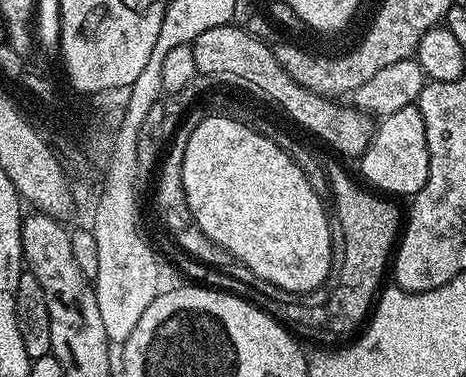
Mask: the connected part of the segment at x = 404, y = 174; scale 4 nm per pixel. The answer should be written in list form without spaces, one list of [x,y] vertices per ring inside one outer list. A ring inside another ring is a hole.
[[[411,105],[399,111],[383,116],[375,124],[370,145],[359,156],[360,171],[363,182],[371,185],[377,192],[388,197],[416,195],[430,169],[430,153],[426,145],[426,121],[422,121],[419,106]],[[373,183],[373,184],[372,184]]]

